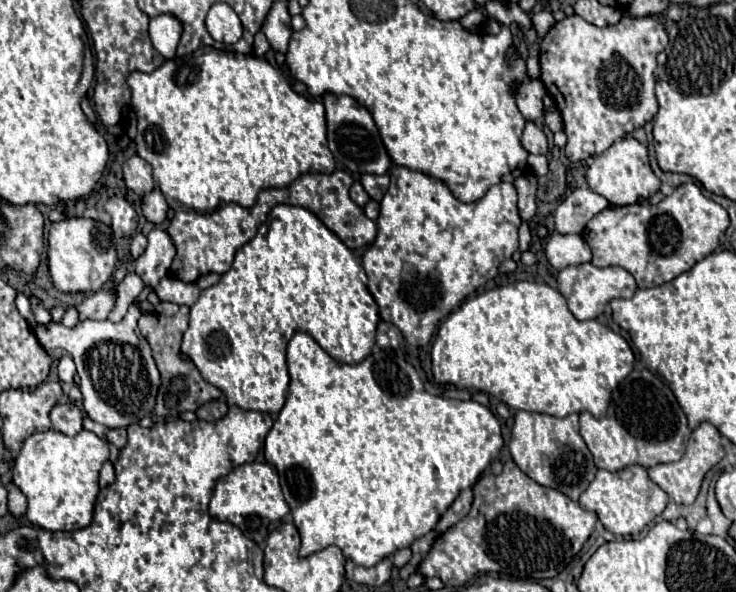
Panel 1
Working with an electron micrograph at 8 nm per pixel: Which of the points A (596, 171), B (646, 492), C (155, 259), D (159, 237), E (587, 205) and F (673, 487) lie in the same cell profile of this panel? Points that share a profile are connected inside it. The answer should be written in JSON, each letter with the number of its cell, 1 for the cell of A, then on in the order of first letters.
{"A":1,"B":2,"C":3,"D":3,"E":4,"F":5}

